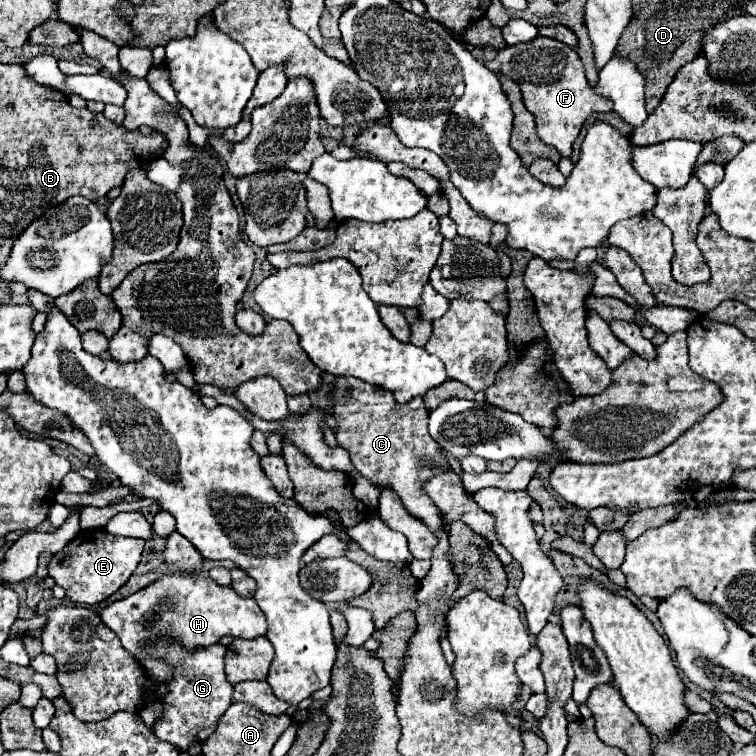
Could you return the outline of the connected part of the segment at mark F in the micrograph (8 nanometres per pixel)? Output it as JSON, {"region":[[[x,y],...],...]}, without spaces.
{"region":[[[538,36],[536,40],[526,44],[506,46],[486,66],[490,70],[502,72],[520,86],[524,104],[536,118],[540,140],[554,146],[562,156],[571,156],[572,144],[590,114],[612,110],[612,104],[604,98],[600,100],[600,96],[596,96],[594,88],[588,84],[576,50],[558,40]]]}

